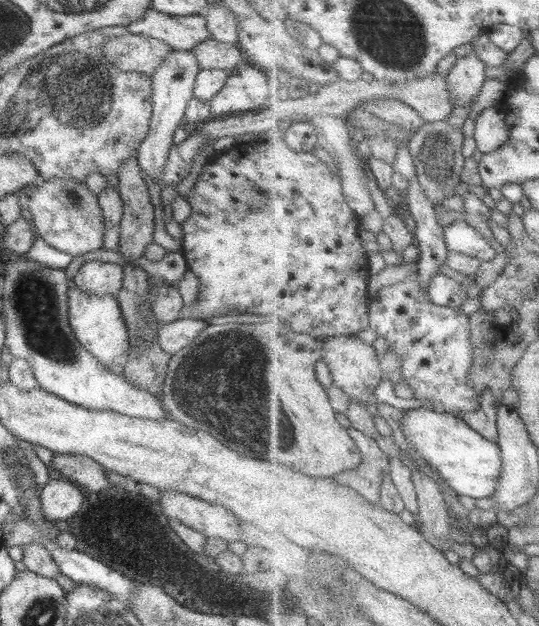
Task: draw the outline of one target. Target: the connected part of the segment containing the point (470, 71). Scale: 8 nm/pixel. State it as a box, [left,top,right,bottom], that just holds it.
[447,50,488,107]

